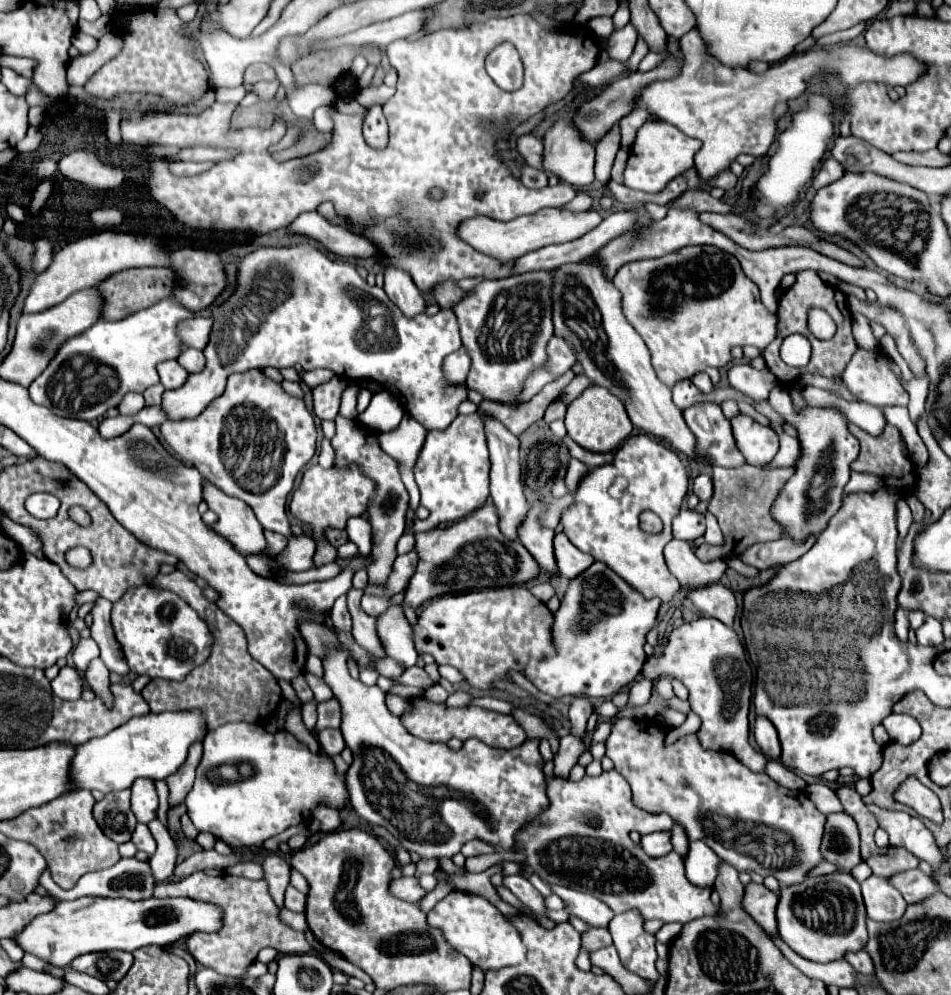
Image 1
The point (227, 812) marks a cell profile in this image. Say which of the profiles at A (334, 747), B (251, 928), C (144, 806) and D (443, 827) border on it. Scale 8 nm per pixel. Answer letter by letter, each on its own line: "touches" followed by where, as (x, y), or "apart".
A: touches (325, 753)
B: apart
C: apart
D: touches (347, 787)

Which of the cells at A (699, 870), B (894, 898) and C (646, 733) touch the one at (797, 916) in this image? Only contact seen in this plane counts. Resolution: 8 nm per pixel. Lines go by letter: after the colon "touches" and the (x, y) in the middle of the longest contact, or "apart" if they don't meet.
A: apart
B: touches (862, 899)
C: touches (794, 883)

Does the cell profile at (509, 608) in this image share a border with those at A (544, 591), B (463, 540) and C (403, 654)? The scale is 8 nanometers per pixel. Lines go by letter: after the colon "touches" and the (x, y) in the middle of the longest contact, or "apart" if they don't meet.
A: touches (535, 596)
B: touches (472, 590)
C: touches (414, 643)

